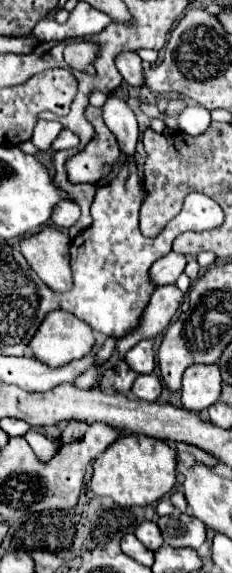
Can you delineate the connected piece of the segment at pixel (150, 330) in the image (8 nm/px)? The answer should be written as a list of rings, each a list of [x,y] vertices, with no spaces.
[[[159,286],[153,294],[151,300],[147,304],[147,308],[143,310],[143,316],[137,324],[137,328],[133,332],[129,332],[127,336],[123,336],[117,342],[117,352],[123,358],[125,352],[135,346],[137,342],[145,340],[145,338],[155,338],[157,334],[161,334],[167,324],[171,322],[171,316],[175,314],[175,310],[181,304],[181,292],[177,290],[177,286]]]

